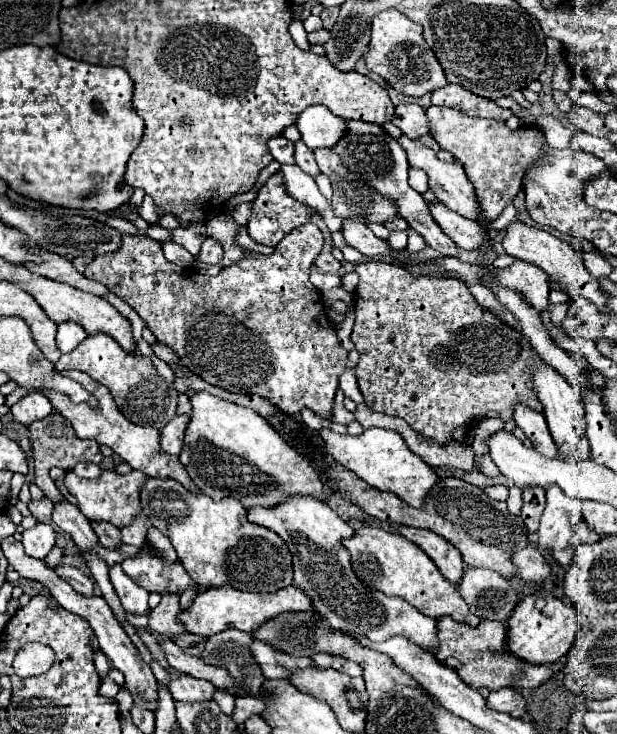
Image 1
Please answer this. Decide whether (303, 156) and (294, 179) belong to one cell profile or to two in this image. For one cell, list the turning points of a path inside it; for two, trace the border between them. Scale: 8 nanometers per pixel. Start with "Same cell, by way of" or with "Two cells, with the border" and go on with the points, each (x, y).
Two cells, with the border (295, 164), (296, 166), (300, 167), (300, 170), (303, 170), (305, 171), (305, 173), (314, 176)

